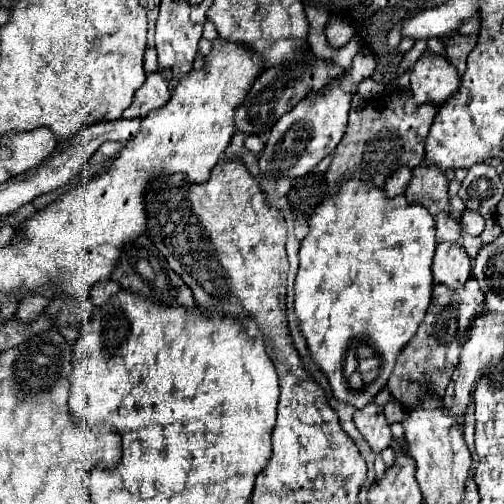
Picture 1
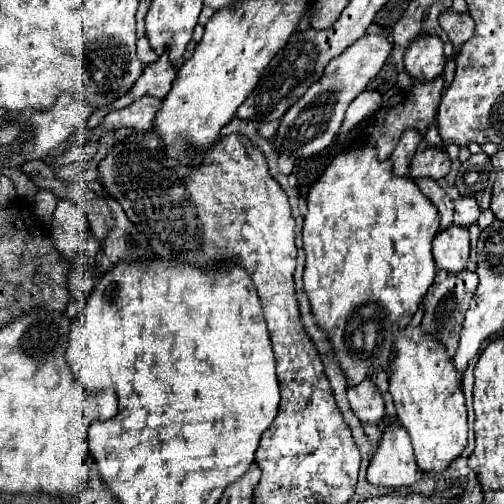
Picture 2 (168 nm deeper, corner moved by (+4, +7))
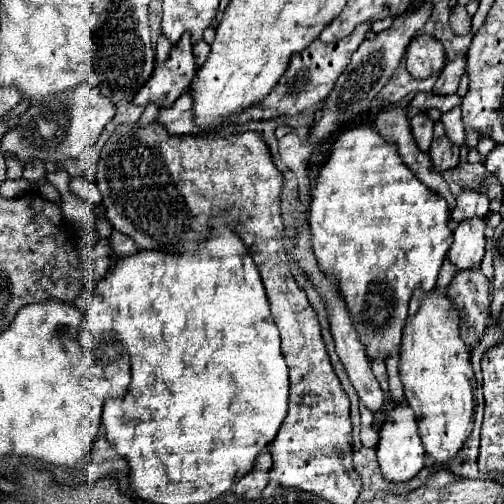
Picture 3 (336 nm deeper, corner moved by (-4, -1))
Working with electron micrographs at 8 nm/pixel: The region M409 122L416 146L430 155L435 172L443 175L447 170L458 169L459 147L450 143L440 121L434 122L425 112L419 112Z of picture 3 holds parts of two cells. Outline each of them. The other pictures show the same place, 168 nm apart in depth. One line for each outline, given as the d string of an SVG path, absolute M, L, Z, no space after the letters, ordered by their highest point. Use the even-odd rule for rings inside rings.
M425 112L417 113L409 122L416 146L421 152L427 153L432 143L435 122Z
M440 121L433 126L433 139L427 152L435 172L443 175L447 170L456 170L459 164L459 147L450 143Z

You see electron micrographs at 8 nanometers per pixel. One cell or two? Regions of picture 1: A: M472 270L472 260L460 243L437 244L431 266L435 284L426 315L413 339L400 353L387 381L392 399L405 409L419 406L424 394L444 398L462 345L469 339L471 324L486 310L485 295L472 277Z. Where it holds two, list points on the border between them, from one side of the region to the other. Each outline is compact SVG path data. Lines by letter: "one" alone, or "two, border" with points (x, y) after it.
A: two, border (472, 277), (460, 288), (450, 288), (440, 283), (435, 284)

